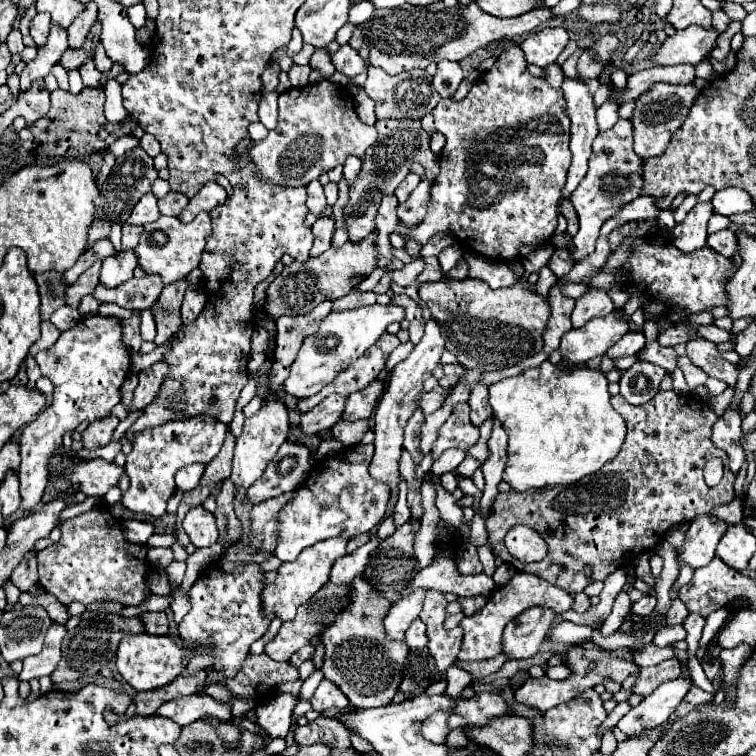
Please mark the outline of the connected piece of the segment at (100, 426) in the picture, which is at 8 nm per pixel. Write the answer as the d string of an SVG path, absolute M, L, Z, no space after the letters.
M114 415L104 417L104 421L94 421L88 425L88 429L82 433L82 445L86 449L100 449L110 443L114 429L118 427L118 419Z

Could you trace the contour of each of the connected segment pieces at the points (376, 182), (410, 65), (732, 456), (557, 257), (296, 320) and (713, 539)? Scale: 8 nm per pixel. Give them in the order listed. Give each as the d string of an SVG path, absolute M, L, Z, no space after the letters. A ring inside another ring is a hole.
M378 121L378 141L366 151L362 159L362 169L356 181L350 185L350 199L344 207L344 225L348 229L348 239L352 243L360 243L374 231L374 217L382 203L384 195L394 195L396 187L410 173L410 165L416 161L428 161L428 179L432 181L438 171L438 157L430 151L430 137L422 131L420 121Z
M438 1L424 7L404 5L398 9L378 9L374 17L362 25L362 29L366 45L370 47L368 63L372 67L384 69L390 75L398 75L416 67L424 69L430 63L438 63L442 59L462 61L490 41L514 39L516 35L532 33L548 17L550 11L546 7L524 13L516 19L500 19L484 13L478 5L468 5L468 9L460 9L460 5L446 7L442 1Z
M726 409L726 413L722 417L718 417L718 421L712 427L712 443L726 451L730 463L728 467L738 473L742 463L744 463L744 451L740 445L740 433L742 433L742 417L736 409Z
M556 249L548 261L548 267L556 277L564 277L572 269L572 257L568 249Z
M322 301L310 313L304 315L282 315L276 319L276 349L274 363L270 369L270 391L276 391L288 377L288 369L296 359L302 341L314 335L320 327L320 321L332 311L332 301Z
M700 515L690 523L686 533L686 541L678 551L678 561L688 563L690 567L698 569L708 565L714 559L714 549L722 535L726 533L728 523L714 515Z

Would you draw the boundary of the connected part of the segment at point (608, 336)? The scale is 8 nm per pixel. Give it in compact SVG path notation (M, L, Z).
M614 313L592 319L580 329L570 329L560 343L562 361L568 365L582 365L598 355L602 357L628 329L628 321Z

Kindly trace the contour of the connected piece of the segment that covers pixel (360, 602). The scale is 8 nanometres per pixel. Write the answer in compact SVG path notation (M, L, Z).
M356 575L352 581L352 605L348 605L334 625L324 629L320 635L320 641L326 647L322 665L324 677L332 679L358 709L388 705L402 681L408 645L400 641L388 641L384 637L382 621L388 609L390 601L370 587L364 581L364 575Z

